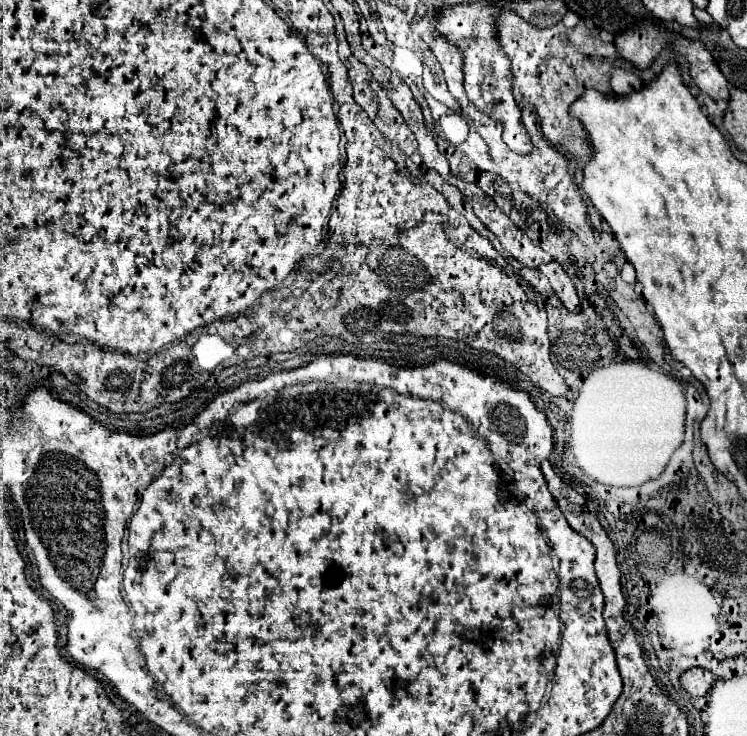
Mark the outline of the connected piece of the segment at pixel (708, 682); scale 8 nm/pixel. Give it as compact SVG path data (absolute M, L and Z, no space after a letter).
M692 667L680 675L680 685L684 691L688 691L692 697L706 695L708 689L714 683L714 675L708 669L702 667Z

